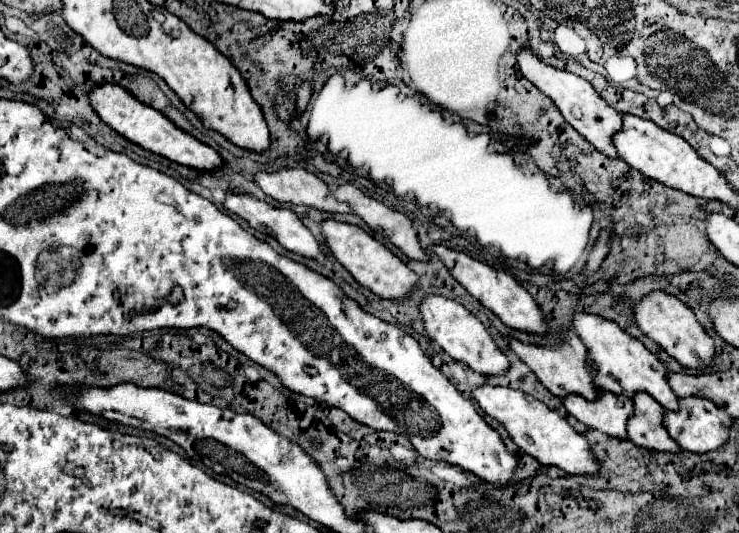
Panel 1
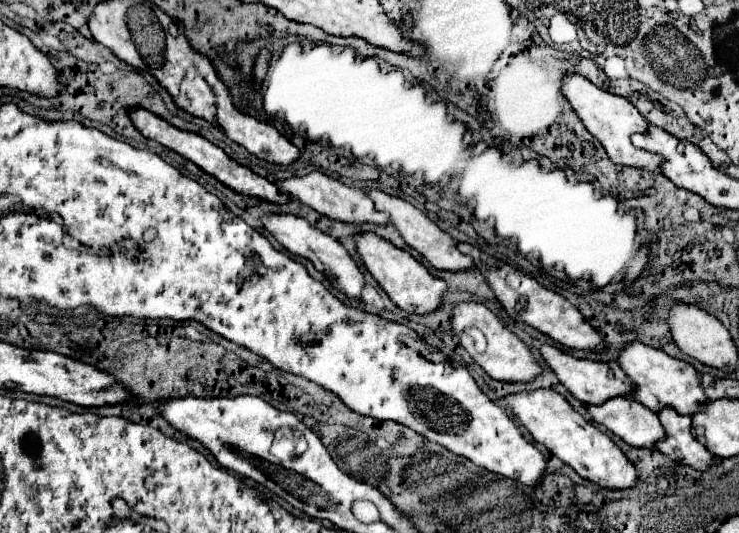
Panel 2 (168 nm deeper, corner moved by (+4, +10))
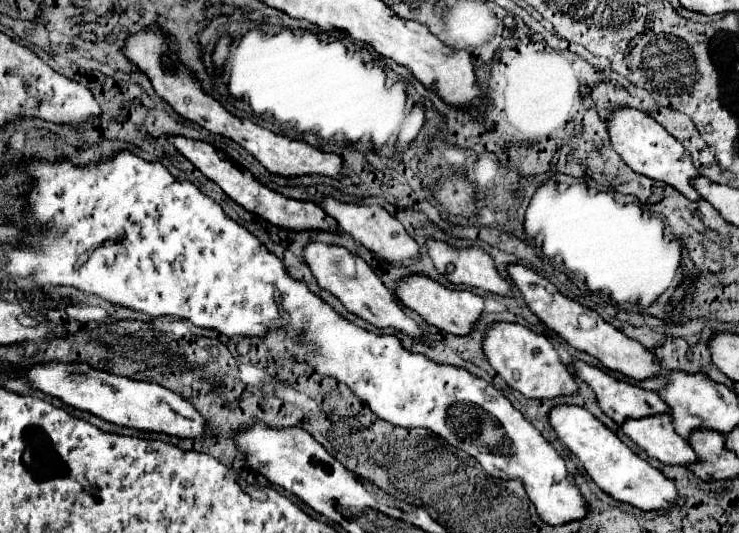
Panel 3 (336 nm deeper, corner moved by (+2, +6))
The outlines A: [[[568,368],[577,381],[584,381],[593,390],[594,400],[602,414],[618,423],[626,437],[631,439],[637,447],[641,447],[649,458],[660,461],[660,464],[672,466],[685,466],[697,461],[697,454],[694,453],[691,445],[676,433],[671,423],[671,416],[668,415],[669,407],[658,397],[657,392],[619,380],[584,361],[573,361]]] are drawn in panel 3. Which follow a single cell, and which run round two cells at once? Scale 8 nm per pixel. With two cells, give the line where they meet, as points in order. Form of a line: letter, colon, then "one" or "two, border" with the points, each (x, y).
A: two, border (667, 414), (659, 412), (638, 418), (627, 417), (619, 424)

